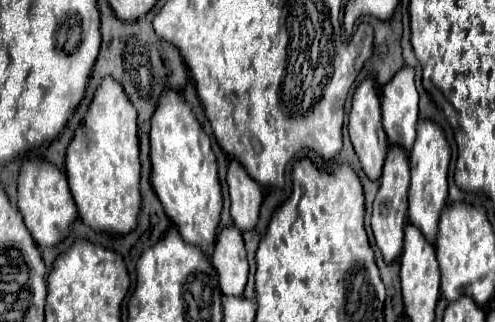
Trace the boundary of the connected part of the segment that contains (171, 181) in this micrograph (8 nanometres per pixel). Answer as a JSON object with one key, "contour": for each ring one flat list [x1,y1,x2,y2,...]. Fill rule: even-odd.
{"contour":[[166,92,152,116,150,160,152,186,164,206,166,216,174,222,182,240,202,248,202,252,208,252,214,246,222,214,218,166,208,136,180,92]]}

